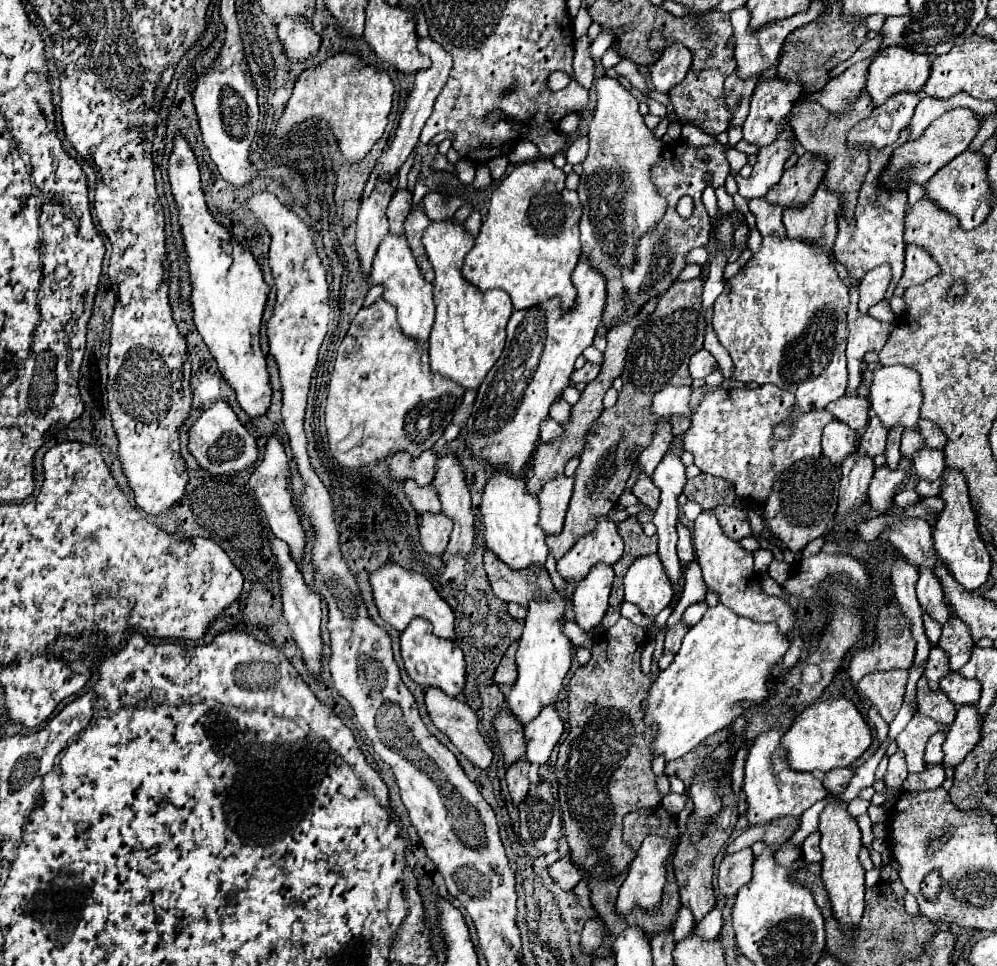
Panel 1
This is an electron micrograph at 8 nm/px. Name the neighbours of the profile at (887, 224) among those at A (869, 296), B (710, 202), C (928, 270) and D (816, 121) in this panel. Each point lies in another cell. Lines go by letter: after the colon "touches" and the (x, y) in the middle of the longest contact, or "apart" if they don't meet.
A: touches (876, 267)
B: apart
C: touches (903, 264)
D: touches (858, 191)

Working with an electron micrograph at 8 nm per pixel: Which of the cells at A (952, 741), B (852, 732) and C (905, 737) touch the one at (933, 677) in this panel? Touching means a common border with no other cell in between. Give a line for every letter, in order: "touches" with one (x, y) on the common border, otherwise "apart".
A: apart
B: apart
C: apart

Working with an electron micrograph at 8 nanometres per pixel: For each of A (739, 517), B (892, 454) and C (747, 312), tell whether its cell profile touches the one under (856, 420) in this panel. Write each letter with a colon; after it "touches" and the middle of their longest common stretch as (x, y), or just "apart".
A: apart
B: apart
C: touches (833, 400)

